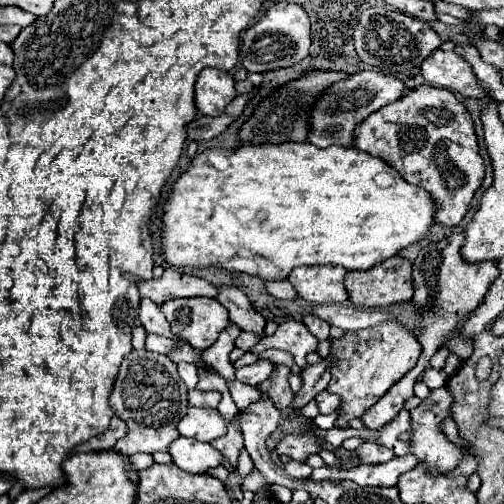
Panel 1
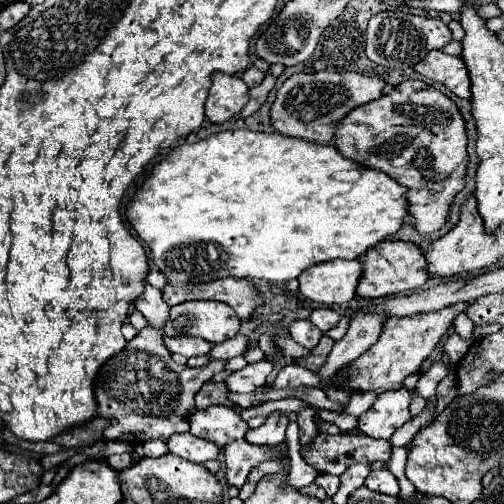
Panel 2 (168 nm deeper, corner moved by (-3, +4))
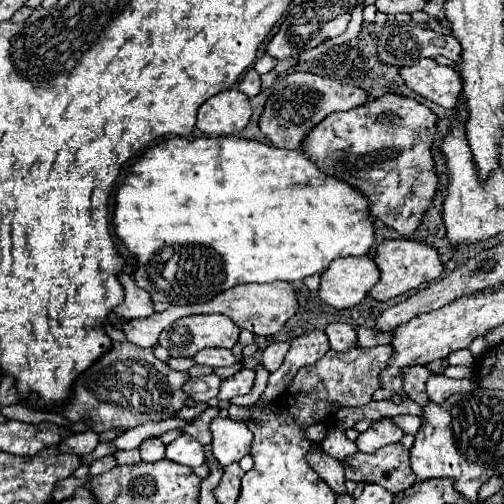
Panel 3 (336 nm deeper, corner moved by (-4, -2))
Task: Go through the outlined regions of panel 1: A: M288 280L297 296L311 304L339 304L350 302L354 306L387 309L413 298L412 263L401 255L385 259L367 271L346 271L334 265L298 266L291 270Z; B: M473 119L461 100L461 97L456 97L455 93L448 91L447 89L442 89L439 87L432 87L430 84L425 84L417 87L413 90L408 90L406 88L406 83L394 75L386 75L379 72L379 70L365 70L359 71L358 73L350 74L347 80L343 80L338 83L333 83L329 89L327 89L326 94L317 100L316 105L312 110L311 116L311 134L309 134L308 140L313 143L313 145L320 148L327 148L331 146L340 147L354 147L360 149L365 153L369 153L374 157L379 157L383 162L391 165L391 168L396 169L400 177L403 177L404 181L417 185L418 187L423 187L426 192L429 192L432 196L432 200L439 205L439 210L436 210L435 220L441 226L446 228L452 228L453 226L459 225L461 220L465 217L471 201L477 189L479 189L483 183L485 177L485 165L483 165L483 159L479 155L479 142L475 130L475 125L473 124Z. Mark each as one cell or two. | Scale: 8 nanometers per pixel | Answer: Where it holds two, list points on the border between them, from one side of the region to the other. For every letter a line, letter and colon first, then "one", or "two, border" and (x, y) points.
A: two, border (348, 271), (343, 278), (348, 301)
B: two, border (408, 91), (397, 100), (389, 102), (372, 112), (354, 130), (354, 146)

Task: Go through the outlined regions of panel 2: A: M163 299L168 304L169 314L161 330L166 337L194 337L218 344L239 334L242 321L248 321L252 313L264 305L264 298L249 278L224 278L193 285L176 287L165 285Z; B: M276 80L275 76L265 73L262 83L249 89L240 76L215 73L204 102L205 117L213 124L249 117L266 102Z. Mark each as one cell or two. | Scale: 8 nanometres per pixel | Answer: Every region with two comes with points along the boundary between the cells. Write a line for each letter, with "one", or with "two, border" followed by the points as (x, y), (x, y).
A: two, border (171, 308), (179, 302), (190, 300), (218, 300), (225, 302), (235, 312), (240, 322)
B: two, border (249, 89), (248, 99), (239, 112), (239, 116)

